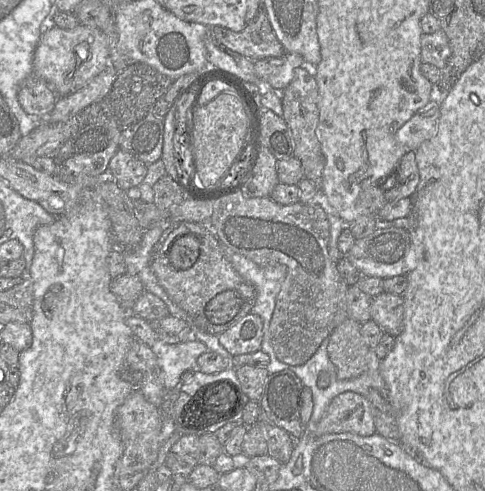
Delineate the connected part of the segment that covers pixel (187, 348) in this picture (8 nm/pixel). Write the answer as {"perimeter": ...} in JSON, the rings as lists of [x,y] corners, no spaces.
{"perimeter":[[[191,337],[177,344],[159,344],[154,349],[163,372],[165,390],[178,388],[181,375],[189,369],[197,368],[198,357],[208,351],[206,345]]]}

